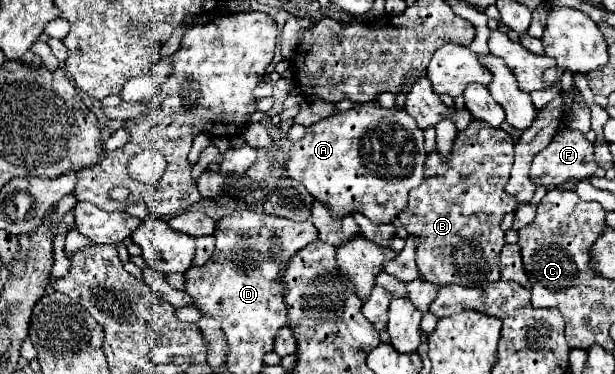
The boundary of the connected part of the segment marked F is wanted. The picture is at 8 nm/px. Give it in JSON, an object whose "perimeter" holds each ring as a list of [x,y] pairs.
{"perimeter":[[[562,128],[556,132],[552,142],[540,154],[536,154],[530,166],[530,176],[538,186],[556,188],[570,178],[580,178],[580,180],[590,178],[594,176],[596,170],[598,170],[598,164],[594,162],[594,144],[582,132],[572,128]]]}

